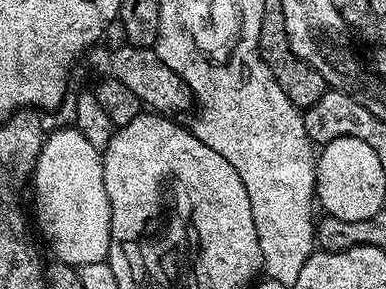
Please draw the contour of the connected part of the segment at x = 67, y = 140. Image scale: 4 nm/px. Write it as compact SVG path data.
M69 125L62 131L57 131L48 136L43 145L43 149L39 153L39 161L33 170L33 178L31 180L31 195L33 191L33 207L31 203L31 211L37 214L36 230L45 234L45 239L49 242L49 247L54 251L56 258L60 262L69 264L70 267L80 269L83 265L91 265L92 263L103 263L109 258L109 238L111 237L111 205L107 201L107 189L103 185L103 165L101 164L102 152L97 150L95 145L91 145L91 141L83 137L83 133L77 130L76 126Z

